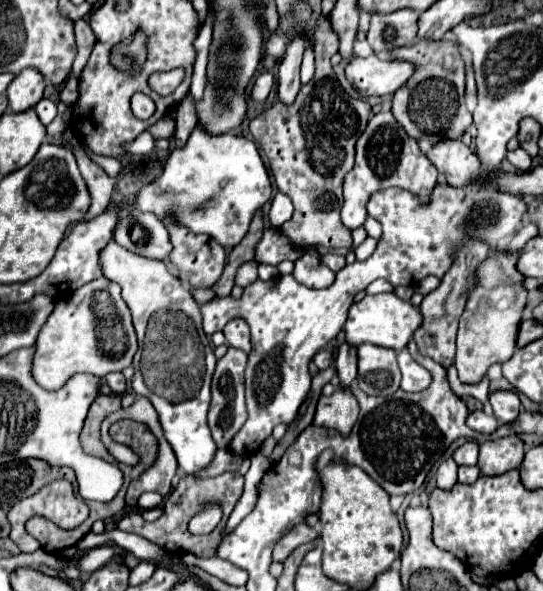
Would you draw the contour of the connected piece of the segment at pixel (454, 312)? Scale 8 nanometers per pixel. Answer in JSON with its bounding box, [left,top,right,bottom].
[414,242,490,368]

